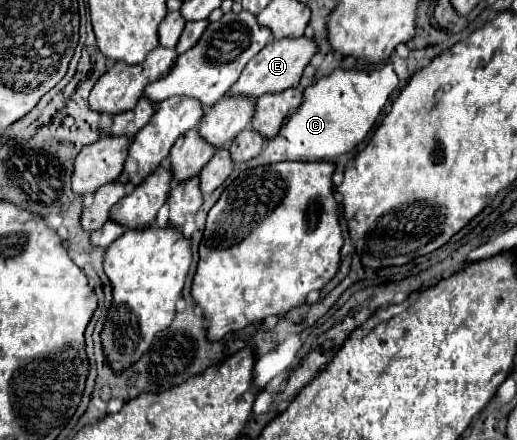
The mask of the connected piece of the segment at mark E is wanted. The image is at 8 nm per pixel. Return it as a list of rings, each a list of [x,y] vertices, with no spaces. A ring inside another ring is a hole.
[[[298,37],[298,39],[274,39],[268,43],[250,63],[244,67],[240,79],[228,91],[228,95],[246,95],[246,97],[260,97],[264,93],[278,93],[288,87],[296,87],[304,67],[316,55],[318,43],[312,37]]]

